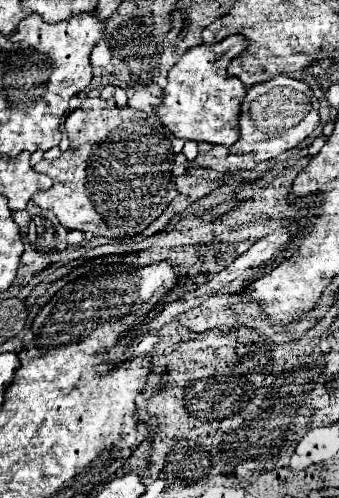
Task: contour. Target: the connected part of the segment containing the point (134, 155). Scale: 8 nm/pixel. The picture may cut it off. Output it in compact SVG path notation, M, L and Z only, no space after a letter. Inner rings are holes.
M97 99L99 105L95 105L95 109L77 109L67 117L65 129L71 135L71 147L61 153L59 159L41 161L33 167L35 171L53 179L53 187L49 191L35 193L33 201L43 209L53 211L59 223L69 231L77 229L107 239L129 239L143 233L177 195L171 173L175 153L171 149L171 139L157 117L135 111L131 107L119 109L113 99Z

